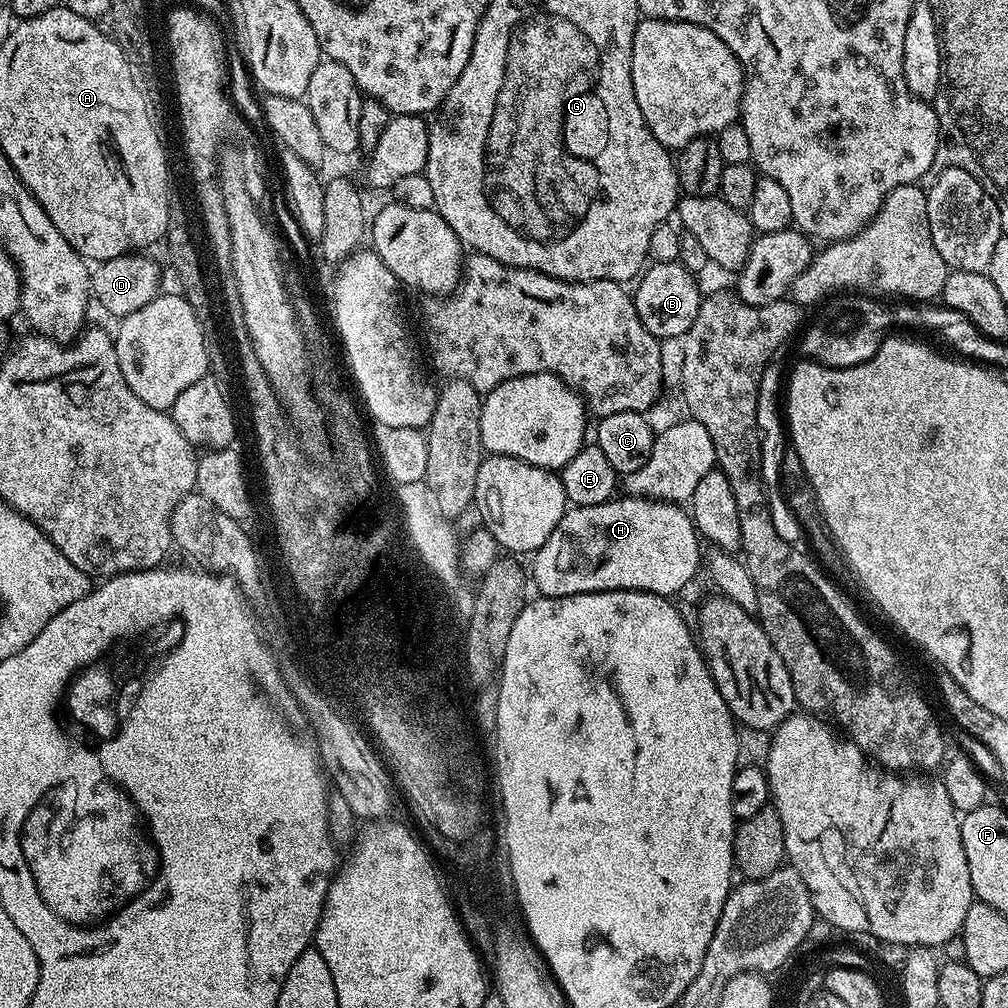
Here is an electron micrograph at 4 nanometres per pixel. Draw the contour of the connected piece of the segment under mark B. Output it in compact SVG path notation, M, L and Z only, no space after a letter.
M678 262L653 263L643 269L635 285L636 292L634 288L634 299L638 318L642 318L642 326L646 326L646 330L650 330L650 334L654 334L657 340L667 342L675 336L676 339L682 338L690 330L694 318L698 318L702 291L696 285L696 280L697 277L687 272Z

